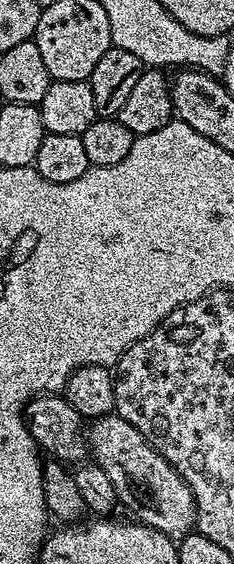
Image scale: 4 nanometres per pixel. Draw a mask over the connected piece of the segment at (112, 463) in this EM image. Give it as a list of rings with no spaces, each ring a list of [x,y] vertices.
[[[113,412],[93,421],[89,428],[86,437],[93,461],[108,474],[119,501],[136,514],[135,519],[139,523],[166,534],[176,542],[195,531],[196,509],[192,490],[130,422],[125,422]]]

